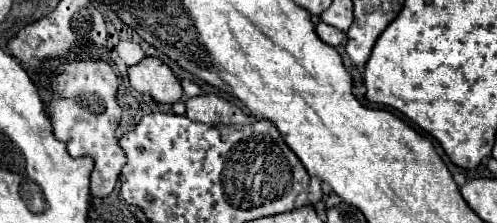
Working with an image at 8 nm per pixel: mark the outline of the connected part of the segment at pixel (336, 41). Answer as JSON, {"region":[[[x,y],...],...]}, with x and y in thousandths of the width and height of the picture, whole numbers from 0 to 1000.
{"region":[[[642,94],[642,103],[638,103],[634,139],[638,139],[642,175],[646,175],[650,193],[666,202],[666,211],[678,211],[678,202],[686,202],[686,193],[694,184],[694,148],[690,148],[690,139],[682,139],[682,130],[674,130],[674,121],[666,121],[666,112],[658,112],[658,103],[650,103],[650,94]]]}

